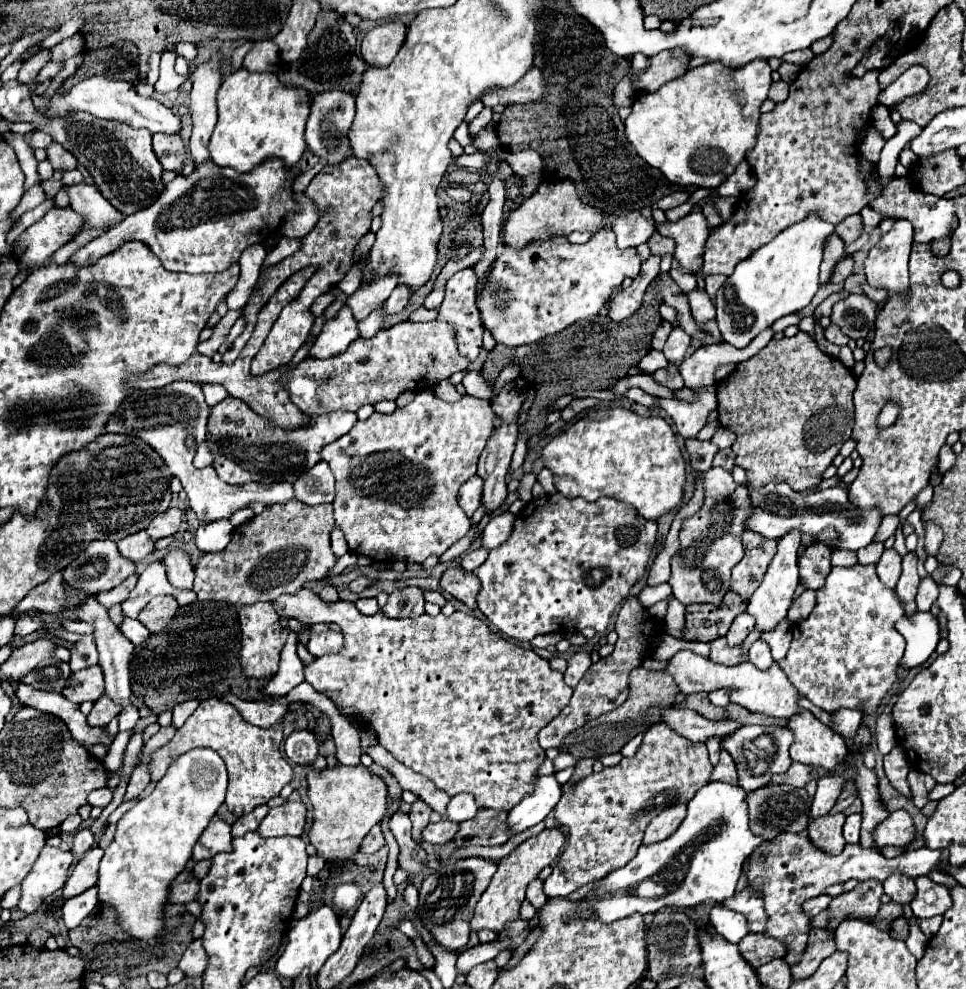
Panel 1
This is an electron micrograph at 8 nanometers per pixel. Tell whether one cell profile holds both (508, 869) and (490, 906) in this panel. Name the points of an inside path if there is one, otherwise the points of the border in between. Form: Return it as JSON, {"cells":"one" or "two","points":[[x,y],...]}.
{"cells":"one","points":[[492,906]]}

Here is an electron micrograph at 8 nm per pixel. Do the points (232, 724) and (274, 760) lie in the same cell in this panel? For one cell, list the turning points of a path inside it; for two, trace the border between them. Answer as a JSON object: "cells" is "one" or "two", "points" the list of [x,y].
{"cells":"one","points":[[256,741]]}

